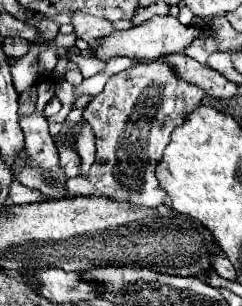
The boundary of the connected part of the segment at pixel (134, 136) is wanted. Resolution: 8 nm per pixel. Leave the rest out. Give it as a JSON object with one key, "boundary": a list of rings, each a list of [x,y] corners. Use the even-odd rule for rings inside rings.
{"boundary":[[[144,61],[112,75],[100,95],[84,109],[84,117],[96,135],[96,161],[88,175],[68,179],[72,197],[98,195],[144,207],[166,203],[168,195],[156,179],[156,163],[162,159],[170,135],[186,117],[202,105],[204,91],[172,75],[164,61]],[[154,163],[154,165],[152,165]]]}

